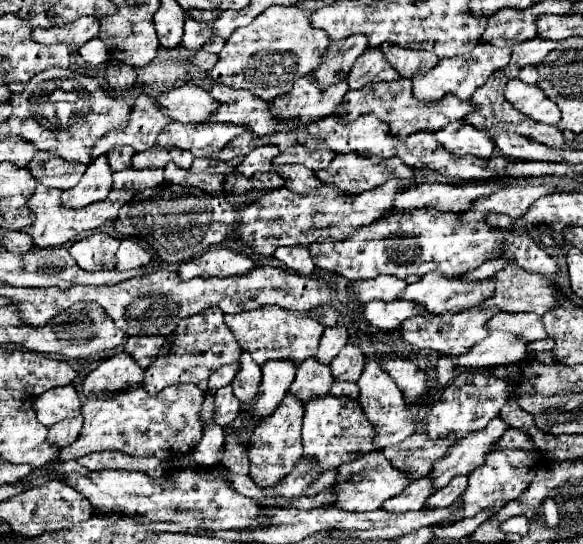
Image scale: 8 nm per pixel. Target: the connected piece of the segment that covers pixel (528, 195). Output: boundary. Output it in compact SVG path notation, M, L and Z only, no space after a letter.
M542 185L504 187L504 189L498 189L496 193L490 193L488 197L478 197L472 203L472 209L466 209L464 213L460 213L460 217L464 217L464 221L482 221L486 219L488 213L504 213L516 219L516 217L522 217L536 199L550 193L552 191Z

